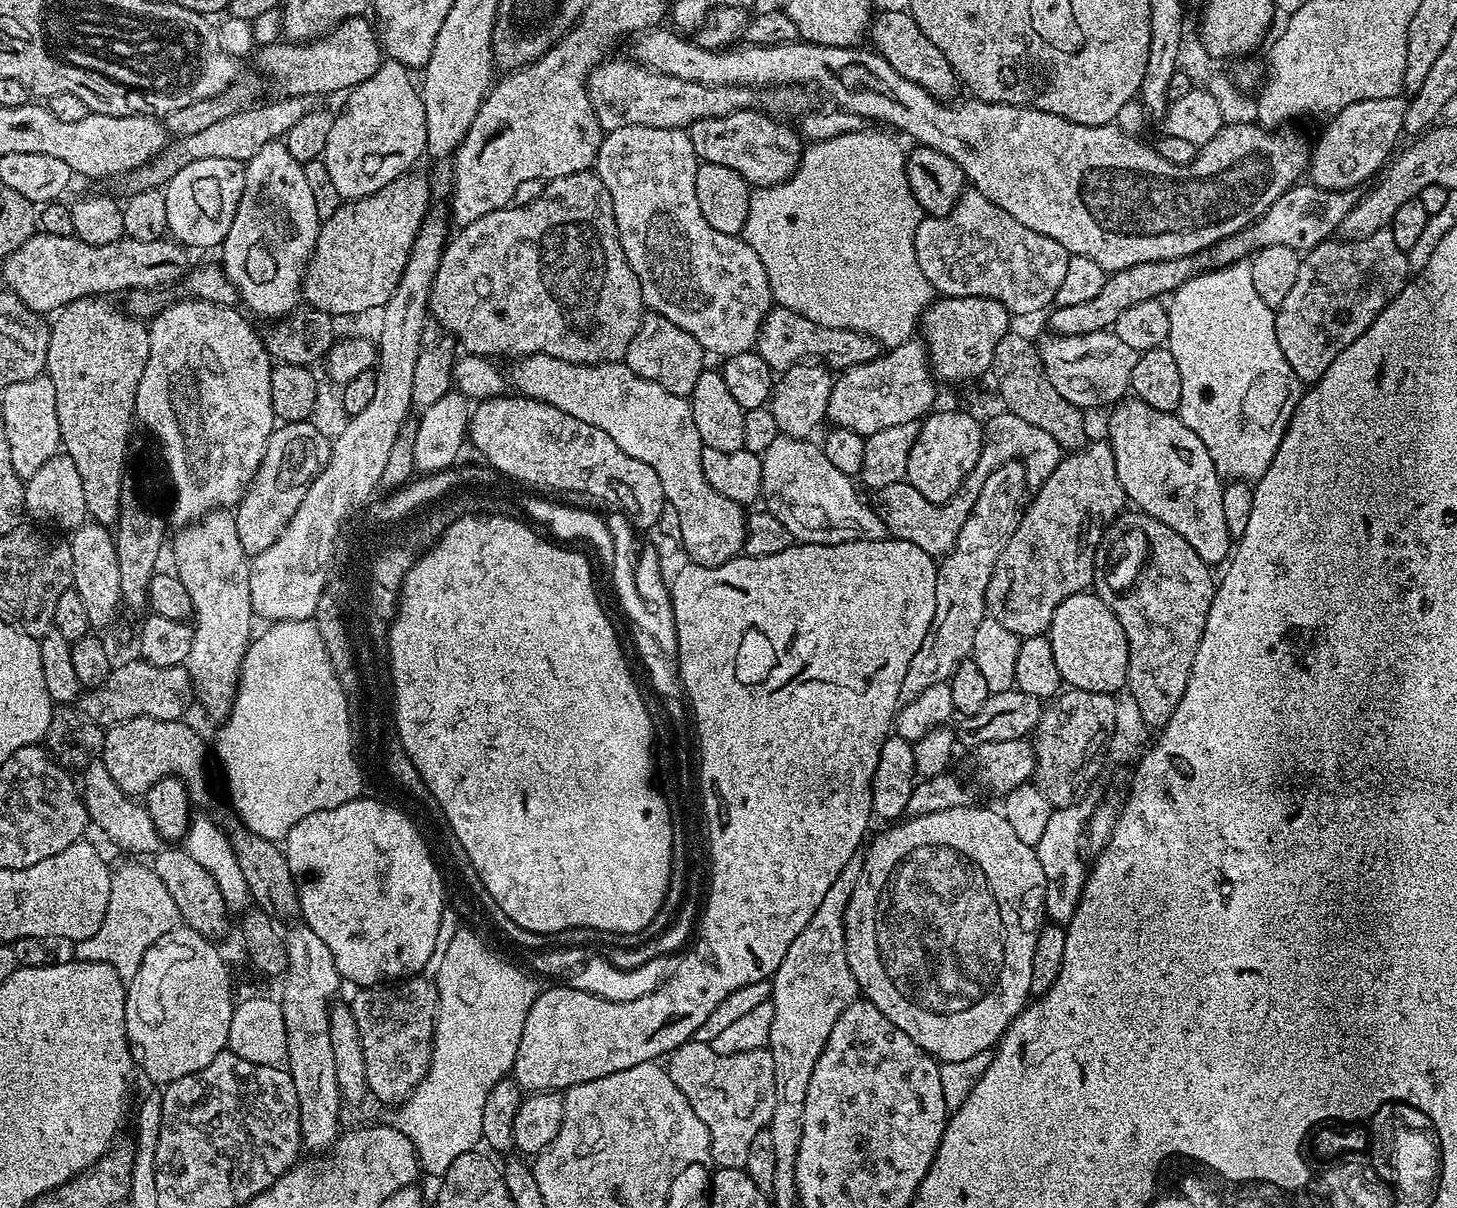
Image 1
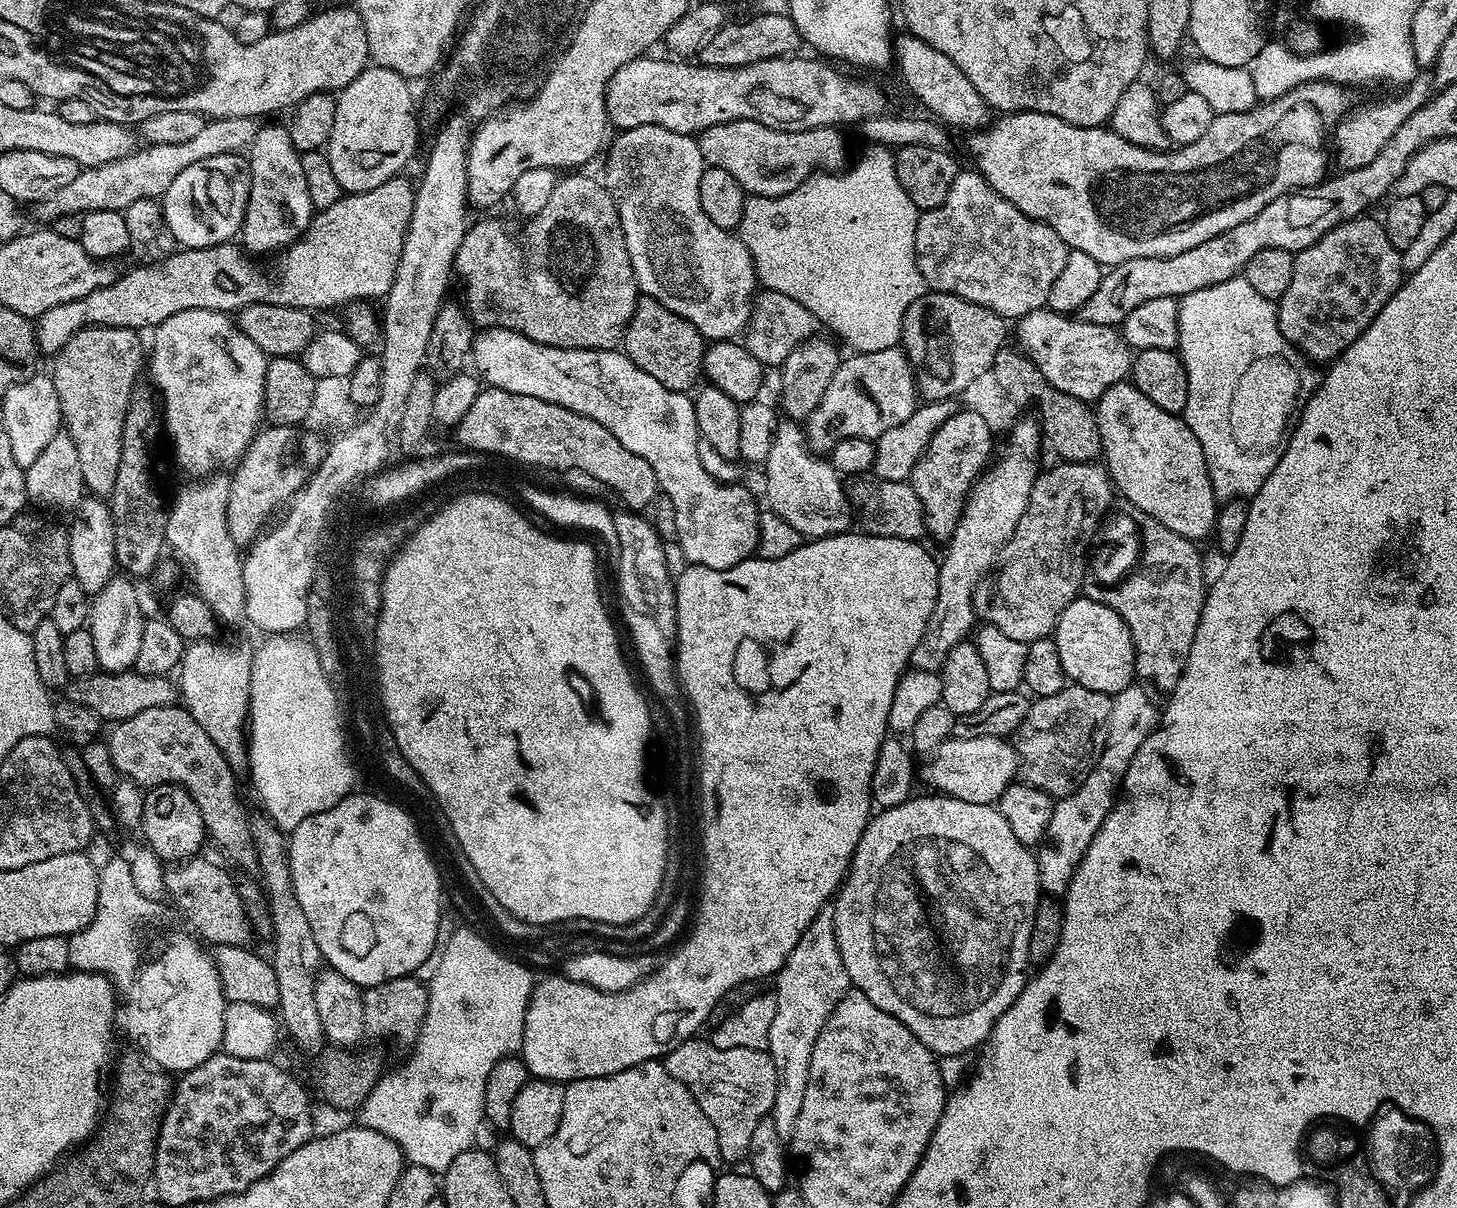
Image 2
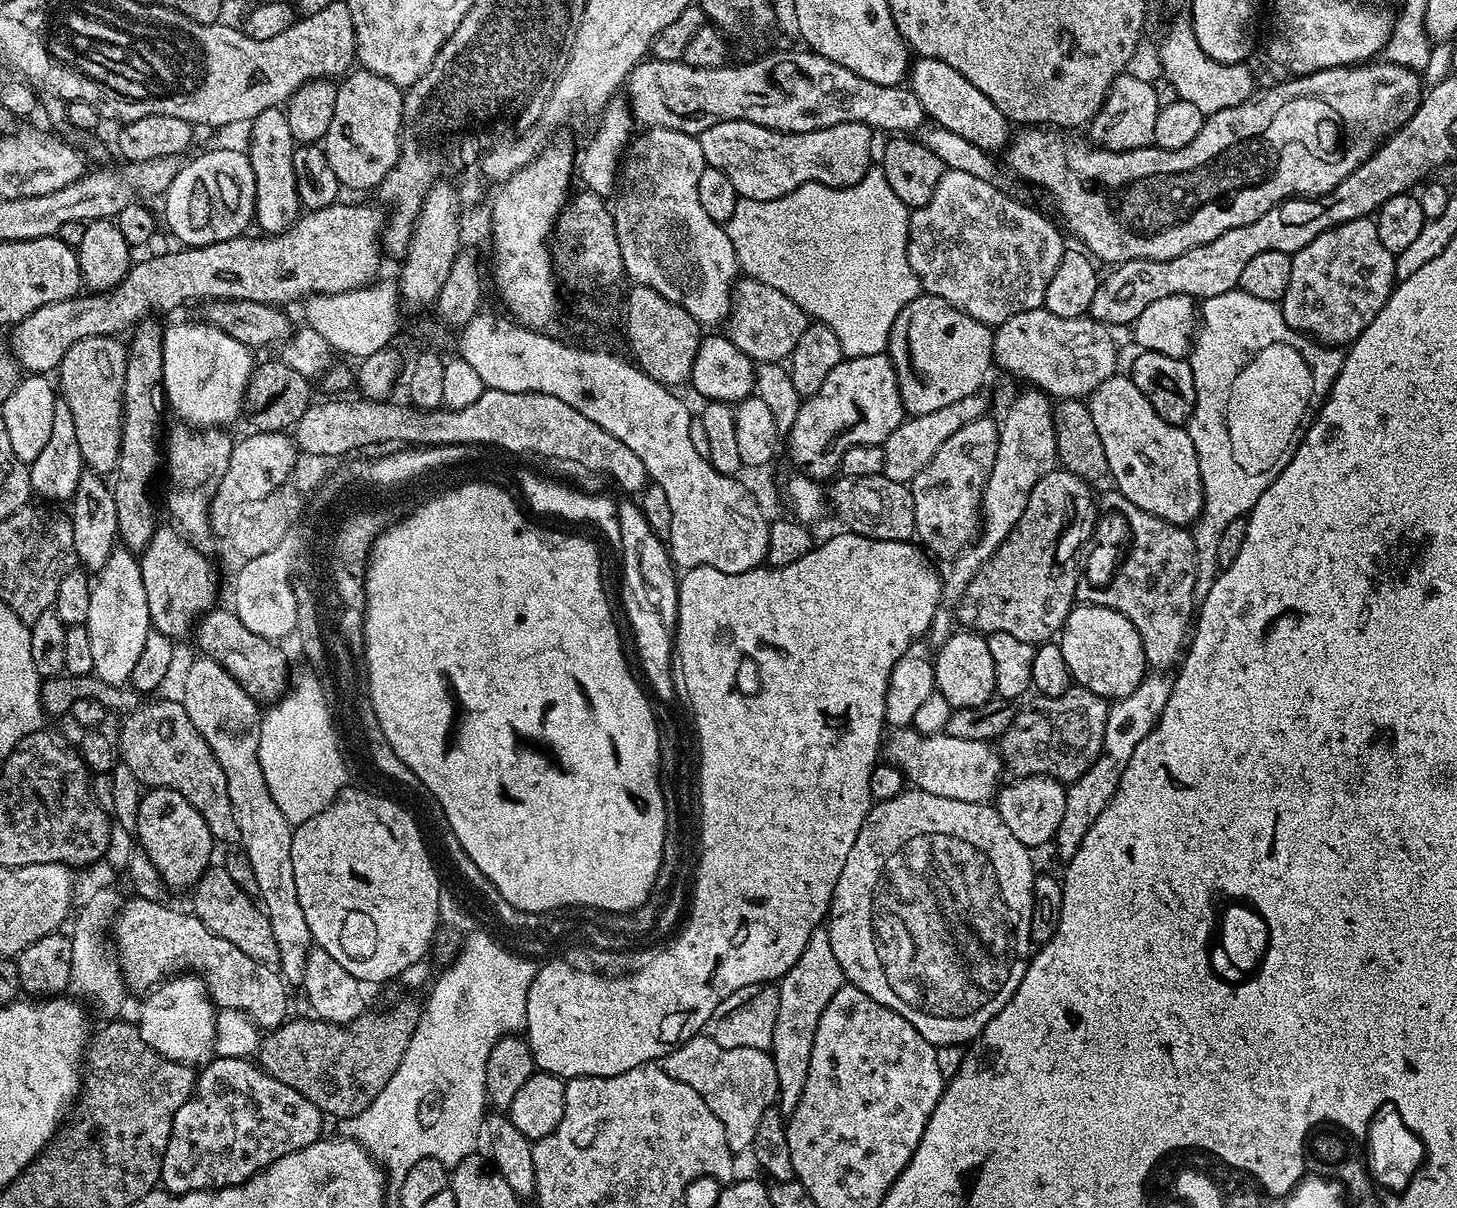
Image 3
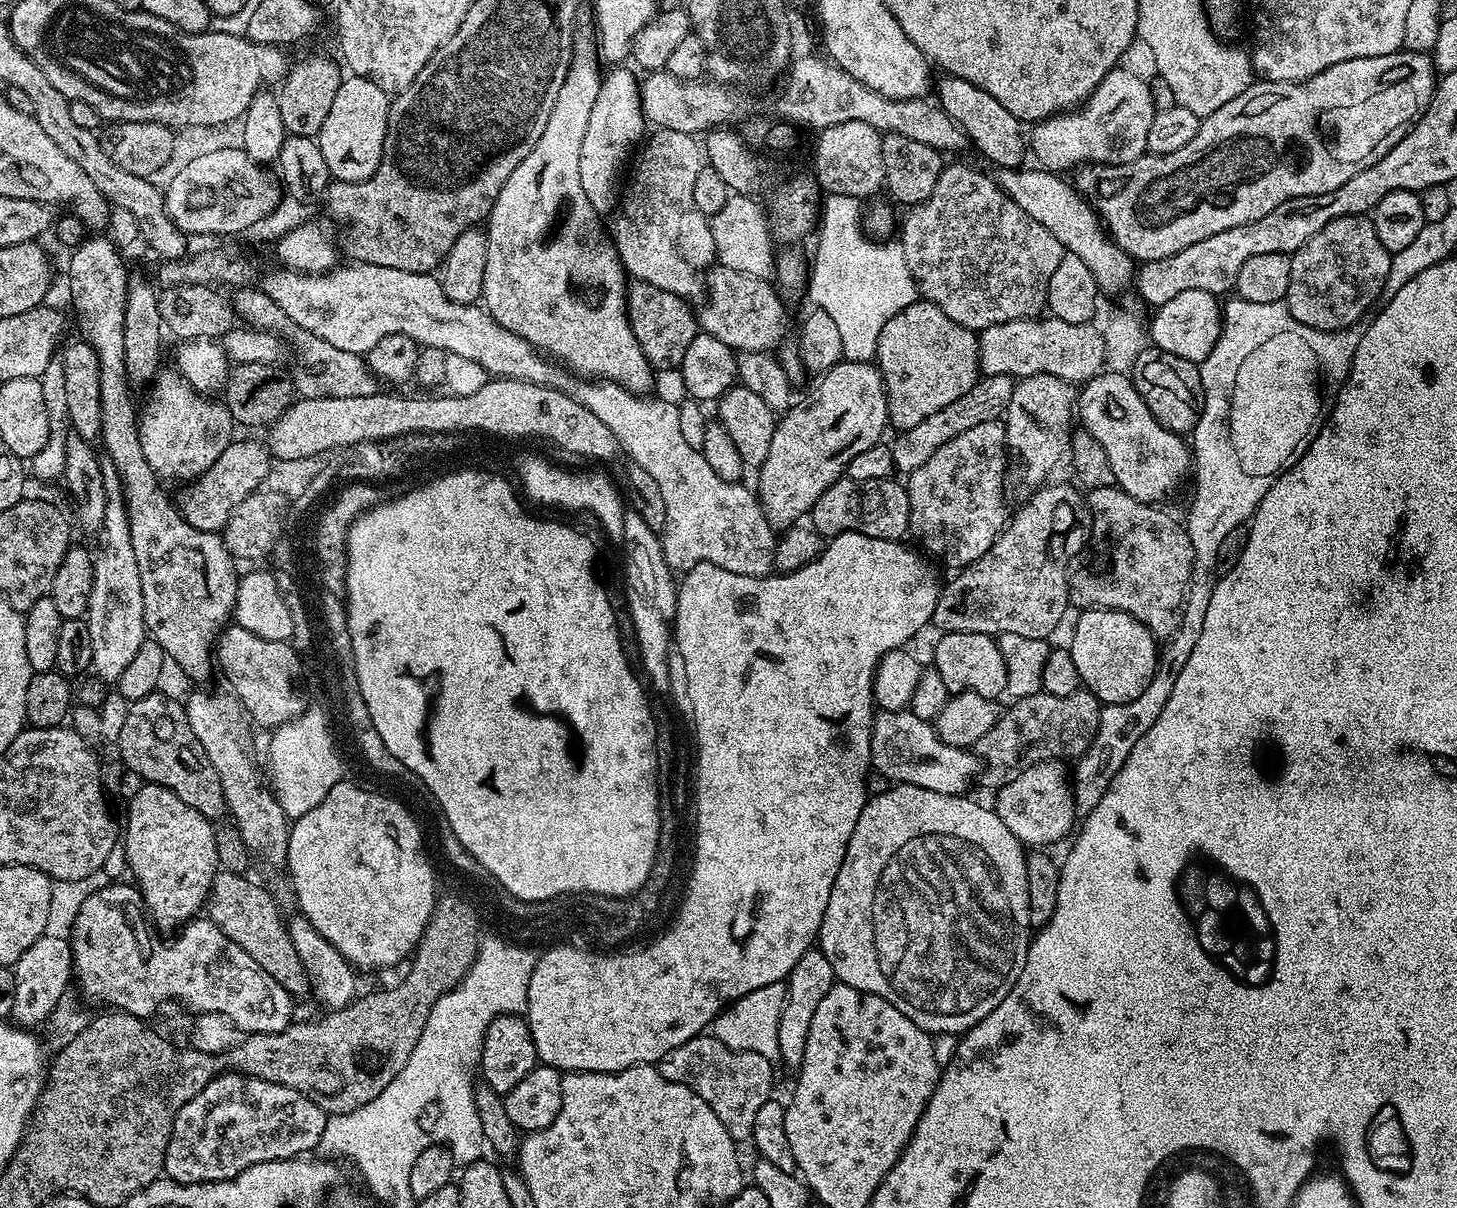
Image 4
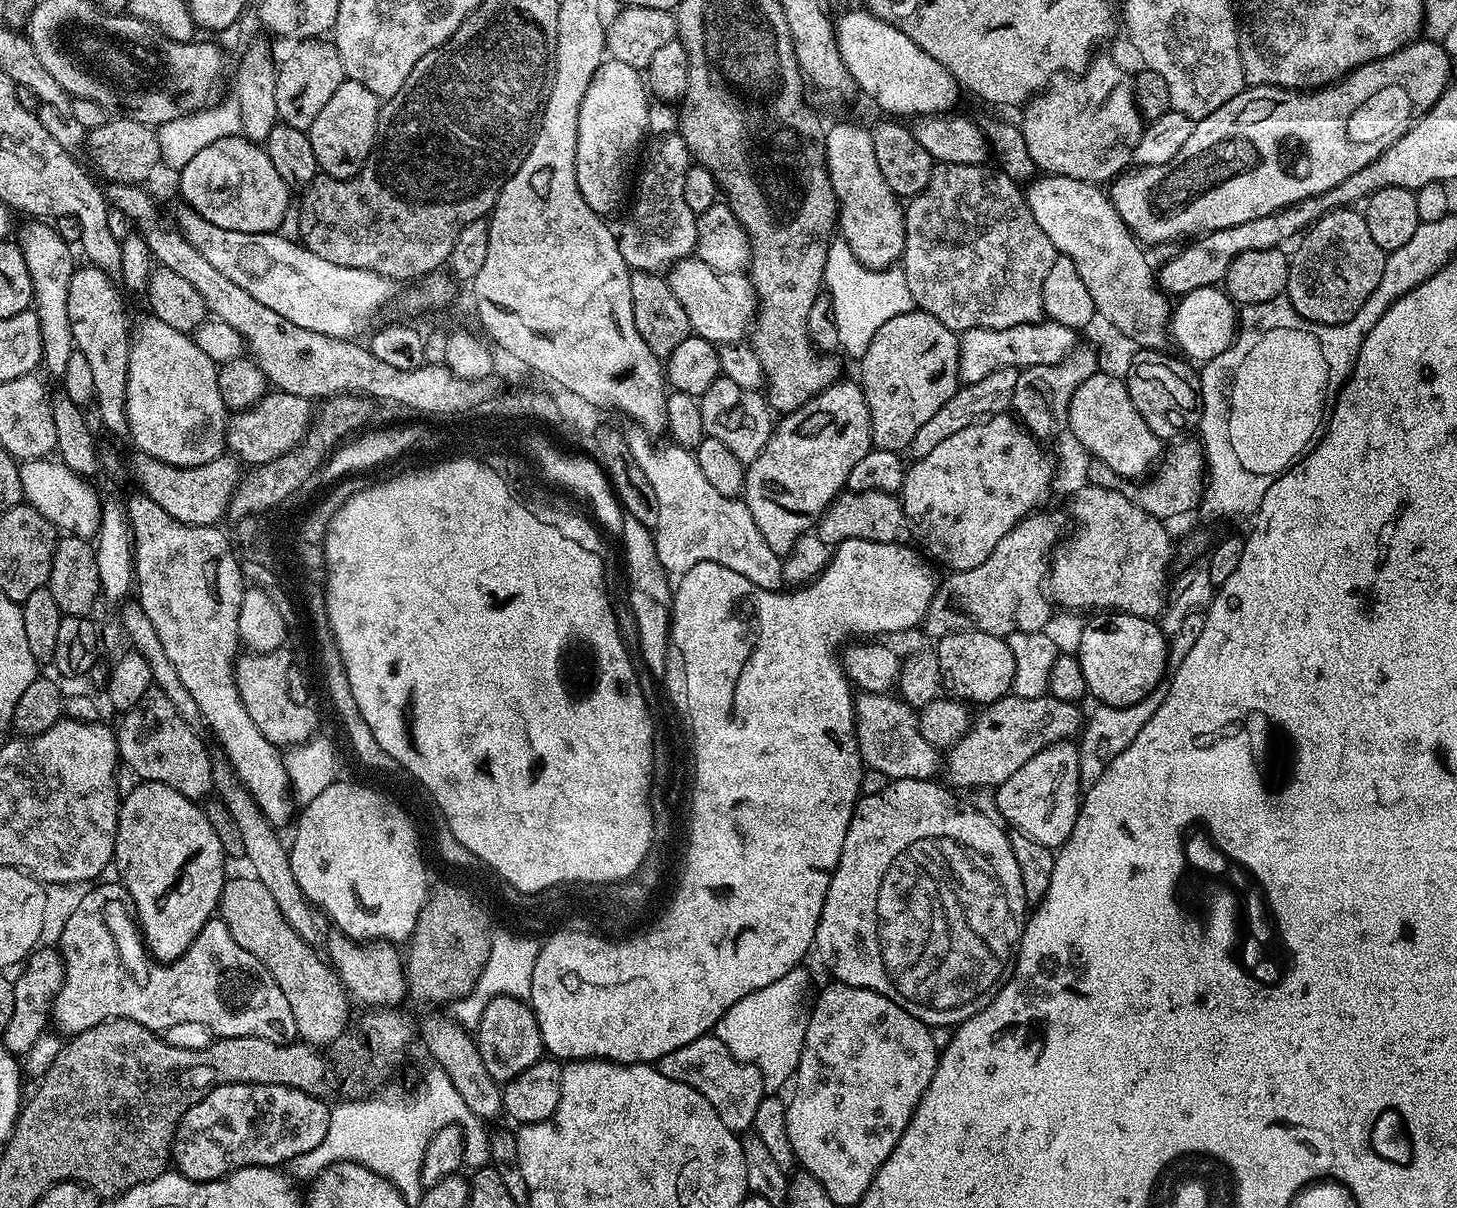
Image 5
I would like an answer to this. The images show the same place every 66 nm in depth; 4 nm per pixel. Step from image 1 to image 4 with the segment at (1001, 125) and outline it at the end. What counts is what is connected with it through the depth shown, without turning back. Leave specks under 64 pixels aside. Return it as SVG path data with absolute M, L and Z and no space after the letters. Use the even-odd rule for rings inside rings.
M1401 50L1390 54L1378 54L1374 58L1350 58L1346 62L1338 62L1309 80L1296 82L1282 82L1281 80L1261 79L1253 82L1238 98L1226 102L1226 106L1218 106L1214 114L1203 117L1200 121L1198 134L1186 142L1178 150L1165 156L1145 154L1139 156L1132 164L1106 164L1103 166L1084 166L1075 173L1074 185L1081 193L1084 200L1095 207L1111 240L1117 244L1133 261L1143 262L1166 258L1170 254L1178 254L1178 250L1186 250L1186 246L1194 246L1194 242L1202 242L1202 238L1210 238L1210 234L1218 234L1222 230L1230 230L1230 226L1246 226L1246 222L1258 222L1265 214L1270 214L1282 202L1302 198L1303 196L1317 196L1326 194L1330 190L1338 190L1354 174L1362 174L1370 166L1377 164L1380 159L1393 148L1405 134L1405 129L1416 123L1423 116L1424 111L1430 106L1432 96L1436 92L1438 71L1433 64L1433 57L1428 52L1410 52Z

